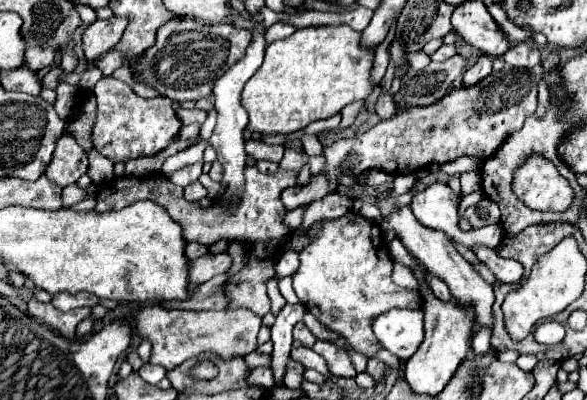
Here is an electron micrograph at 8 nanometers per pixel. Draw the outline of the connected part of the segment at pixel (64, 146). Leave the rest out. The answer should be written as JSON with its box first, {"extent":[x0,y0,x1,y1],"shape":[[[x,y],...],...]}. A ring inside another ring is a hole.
{"extent":[46,134,88,188],"shape":[[[64,134],[58,140],[50,166],[46,168],[48,180],[64,188],[68,184],[74,184],[82,174],[86,174],[86,170],[88,170],[88,158],[84,150],[74,142],[74,138]]]}

